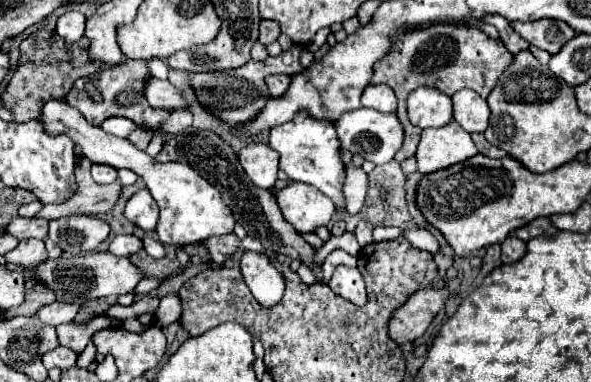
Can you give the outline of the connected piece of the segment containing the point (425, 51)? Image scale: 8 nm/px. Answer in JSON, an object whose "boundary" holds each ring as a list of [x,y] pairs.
{"boundary":[[[429,26],[425,30],[409,32],[409,34],[395,38],[395,48],[375,64],[375,74],[373,74],[371,82],[391,86],[399,98],[399,108],[405,106],[409,92],[413,92],[419,86],[435,86],[437,90],[441,90],[447,96],[453,96],[461,88],[471,88],[481,98],[487,98],[489,92],[493,90],[493,86],[497,84],[497,78],[509,66],[511,56],[513,54],[503,46],[501,40],[487,38],[479,26]]]}

